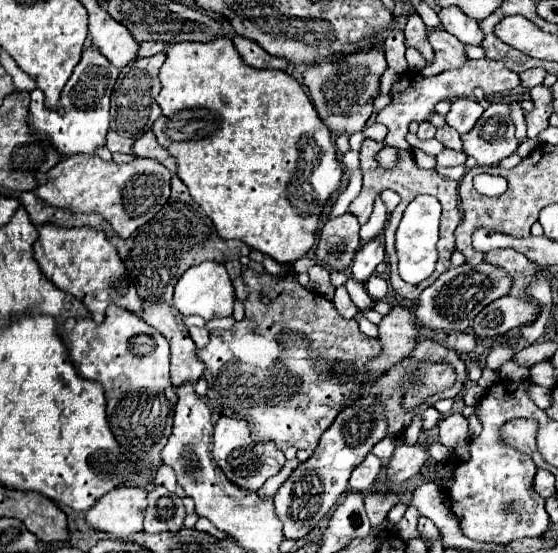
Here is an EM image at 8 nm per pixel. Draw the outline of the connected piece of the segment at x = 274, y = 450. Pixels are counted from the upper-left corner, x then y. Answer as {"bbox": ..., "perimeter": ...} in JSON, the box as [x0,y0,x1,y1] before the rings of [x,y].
{"bbox":[213,416,285,490],"perimeter":[[[221,416],[215,424],[215,436],[213,436],[213,458],[221,466],[221,470],[227,474],[229,480],[239,484],[247,490],[259,490],[263,482],[277,474],[279,468],[285,462],[283,452],[275,446],[275,442],[255,442],[249,434],[247,420]]]}

